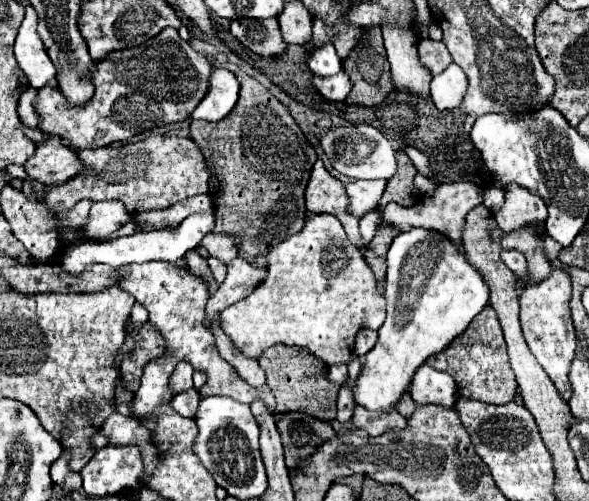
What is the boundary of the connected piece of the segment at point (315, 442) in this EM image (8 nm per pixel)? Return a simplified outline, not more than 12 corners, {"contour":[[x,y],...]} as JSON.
{"contour":[[301,412],[275,416],[285,464],[295,472],[323,442],[329,422]]}

